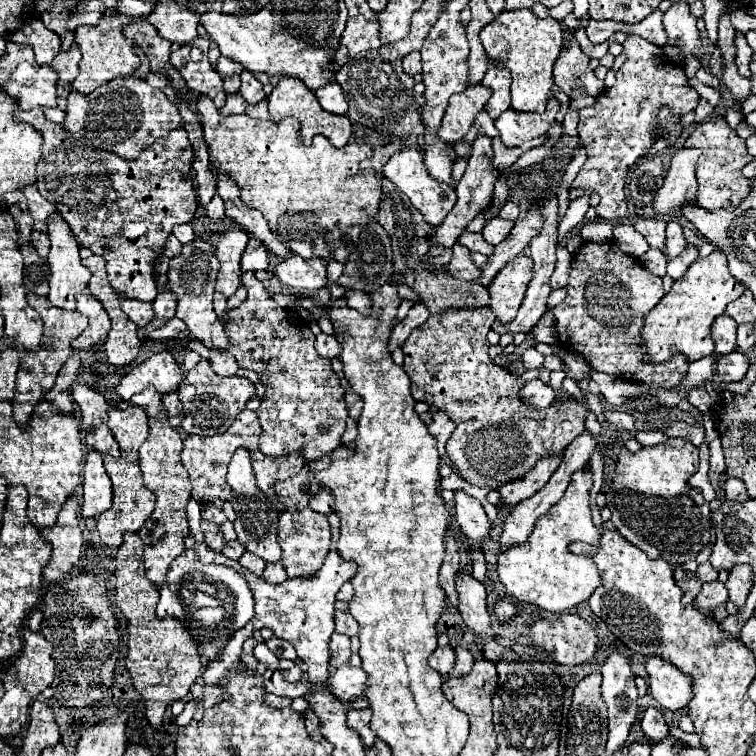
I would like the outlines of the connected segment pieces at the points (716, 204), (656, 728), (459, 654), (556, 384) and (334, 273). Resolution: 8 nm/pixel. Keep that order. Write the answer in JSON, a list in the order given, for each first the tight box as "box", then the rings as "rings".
[{"box":[686,117,752,211],"rings":[[[716,117],[712,121],[700,123],[692,135],[686,139],[688,147],[700,147],[702,155],[696,163],[696,179],[698,179],[698,193],[696,203],[708,211],[716,209],[734,209],[748,193],[750,193],[750,179],[742,177],[740,169],[752,161],[752,155],[746,151],[744,139],[740,139],[726,123],[724,117]]]},{"box":[642,707,668,743],"rings":[[[648,707],[642,717],[642,731],[646,739],[650,739],[652,743],[660,743],[668,735],[668,725],[664,721],[664,715],[658,709]]]},{"box":[448,646,474,677],"rings":[[[457,646],[455,648],[456,653],[456,665],[450,673],[448,673],[448,677],[462,677],[462,675],[466,675],[466,673],[470,673],[472,666],[474,664],[473,655],[463,647]]]},{"box":[550,371,568,400],"rings":[[[552,371],[552,373],[550,373],[550,387],[554,389],[557,395],[561,394],[561,399],[566,400],[568,396],[562,388],[564,377],[566,377],[566,373],[564,373],[564,371]]]},{"box":[327,259,344,283],"rings":[[[333,259],[327,261],[327,278],[331,283],[337,283],[338,278],[342,275],[344,264]]]}]

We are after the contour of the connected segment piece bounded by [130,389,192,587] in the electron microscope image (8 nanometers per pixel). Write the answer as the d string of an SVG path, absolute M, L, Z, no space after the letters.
M146 389L138 395L134 395L132 405L138 405L148 415L150 435L140 447L140 469L144 475L144 485L156 495L158 511L150 515L150 519L142 525L138 531L142 543L144 543L144 565L146 565L146 577L156 585L162 587L166 581L166 573L170 571L170 563L174 557L178 557L184 551L184 539L188 537L188 517L186 517L186 503L190 499L190 479L186 469L180 463L182 453L182 439L180 433L170 427L166 409L162 405L162 395L158 395L156 389Z

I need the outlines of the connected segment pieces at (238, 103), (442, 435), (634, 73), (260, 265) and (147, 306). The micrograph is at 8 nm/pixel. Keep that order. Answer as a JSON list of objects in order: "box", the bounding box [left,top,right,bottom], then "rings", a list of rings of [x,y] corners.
[{"box":[220,93,246,115],"rings":[[[234,93],[234,95],[228,95],[226,99],[226,105],[220,109],[222,115],[232,115],[232,113],[244,113],[246,111],[246,101],[240,93]]]},{"box":[428,411,454,455],"rings":[[[438,411],[438,413],[434,413],[434,419],[428,425],[428,429],[436,437],[436,441],[438,441],[438,453],[444,455],[444,445],[446,445],[446,441],[450,439],[450,435],[454,431],[452,419],[444,411]]]},{"box":[572,33,700,223],"rings":[[[628,33],[622,43],[626,61],[616,71],[616,85],[604,89],[598,95],[596,105],[580,111],[578,133],[582,135],[586,147],[586,163],[578,171],[572,187],[588,189],[600,195],[600,205],[596,213],[600,219],[616,223],[626,217],[626,197],[624,197],[624,179],[634,161],[646,155],[662,133],[658,127],[658,113],[662,105],[668,105],[670,111],[686,115],[694,111],[700,95],[688,85],[686,73],[680,65],[674,65],[662,51],[662,47],[648,43],[646,39]]]},{"box":[242,239,268,271],"rings":[[[250,239],[246,251],[242,253],[242,271],[264,271],[268,269],[268,253],[258,239]]]},{"box":[118,293,152,327],"rings":[[[118,293],[120,297],[120,307],[128,315],[130,321],[134,321],[138,327],[146,325],[152,317],[152,303],[150,301],[138,301],[138,299],[128,299],[124,293]]]}]

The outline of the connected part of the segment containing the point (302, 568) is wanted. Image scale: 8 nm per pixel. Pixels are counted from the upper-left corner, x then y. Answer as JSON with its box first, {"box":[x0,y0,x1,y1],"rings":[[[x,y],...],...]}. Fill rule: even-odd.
{"box":[278,507,330,577],"rings":[[[310,507],[298,511],[298,509],[286,509],[280,515],[278,521],[278,543],[282,547],[282,565],[286,567],[288,577],[308,577],[310,573],[316,573],[322,567],[322,561],[326,557],[326,553],[330,551],[330,525],[328,525],[328,517],[324,513],[314,513]]]}

